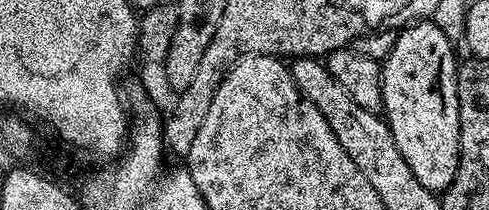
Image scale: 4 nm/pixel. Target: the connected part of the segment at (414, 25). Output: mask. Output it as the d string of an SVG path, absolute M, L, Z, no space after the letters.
M433 21L411 22L409 25L403 26L397 32L392 49L386 54L386 58L381 60L382 68L382 111L390 132L392 133L392 141L396 141L396 149L400 149L400 157L404 157L404 161L408 161L408 169L412 169L416 181L420 181L420 185L424 185L424 189L441 193L447 191L452 185L452 181L458 172L458 146L460 145L460 109L458 108L458 68L459 60L454 60L454 43L452 39L444 34Z

